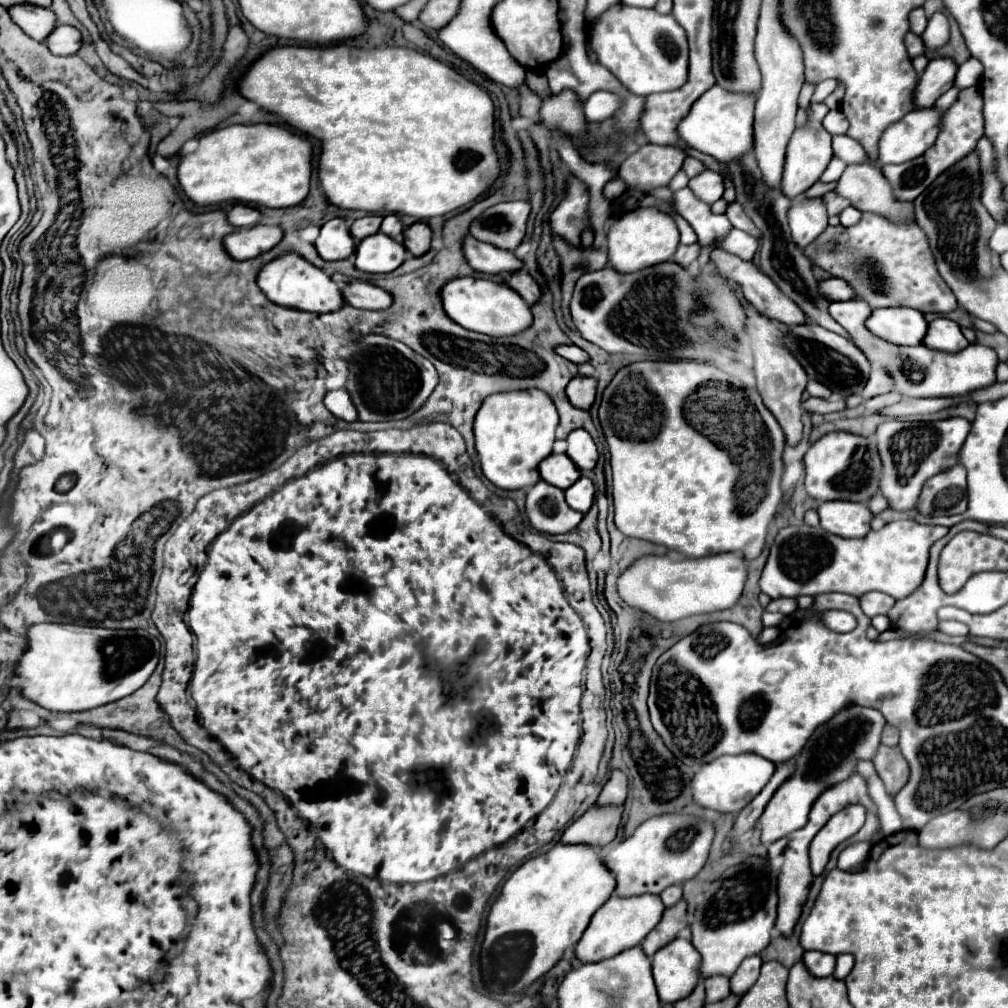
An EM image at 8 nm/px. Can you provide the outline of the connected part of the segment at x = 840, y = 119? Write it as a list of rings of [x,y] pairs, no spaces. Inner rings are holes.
[[[830,111],[824,119],[824,127],[830,135],[844,135],[846,133],[846,117],[842,111]]]

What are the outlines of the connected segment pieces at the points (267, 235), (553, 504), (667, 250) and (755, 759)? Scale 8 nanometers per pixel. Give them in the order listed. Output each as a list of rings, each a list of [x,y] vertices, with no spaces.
[[[256,225],[246,227],[224,237],[224,247],[236,259],[252,259],[260,253],[270,251],[282,239],[282,229],[278,225]]]
[[[546,481],[528,489],[526,515],[536,531],[548,535],[568,533],[582,521],[582,515],[566,505],[564,491]]]
[[[638,207],[618,217],[608,231],[608,261],[618,271],[638,271],[650,263],[666,261],[678,247],[678,229],[674,219],[658,207]]]
[[[742,753],[742,755],[724,755],[706,763],[690,781],[694,801],[706,809],[724,811],[724,813],[738,813],[742,811],[772,779],[776,763],[764,759],[756,753]]]

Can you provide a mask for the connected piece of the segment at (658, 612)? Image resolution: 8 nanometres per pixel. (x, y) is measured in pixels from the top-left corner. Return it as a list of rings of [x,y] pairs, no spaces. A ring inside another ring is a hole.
[[[718,553],[700,559],[672,561],[648,555],[632,563],[618,579],[620,597],[660,621],[678,621],[698,613],[730,609],[742,595],[748,579],[748,563],[740,553]]]

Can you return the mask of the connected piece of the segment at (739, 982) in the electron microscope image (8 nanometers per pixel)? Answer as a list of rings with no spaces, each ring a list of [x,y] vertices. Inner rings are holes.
[[[758,955],[746,957],[742,961],[742,965],[738,967],[738,971],[730,977],[730,989],[732,989],[732,993],[744,995],[756,983],[758,973],[760,973],[760,965],[762,965],[762,959]]]

